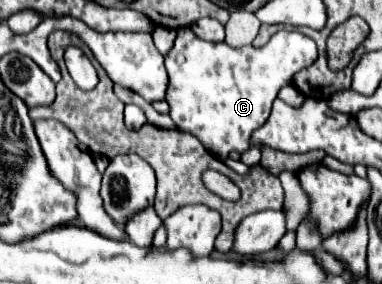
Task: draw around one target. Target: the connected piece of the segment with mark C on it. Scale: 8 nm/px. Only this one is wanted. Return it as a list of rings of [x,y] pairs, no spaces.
[[[190,27],[178,29],[172,49],[164,55],[168,71],[168,93],[166,93],[166,103],[170,107],[168,115],[172,117],[178,129],[196,135],[214,157],[220,157],[224,161],[230,157],[232,151],[244,153],[250,149],[252,145],[250,137],[258,127],[266,123],[272,101],[276,99],[278,91],[284,85],[290,85],[292,77],[300,69],[310,67],[316,61],[316,57],[318,57],[316,43],[298,31],[278,31],[264,47],[248,45],[236,49],[226,43],[202,41]]]

